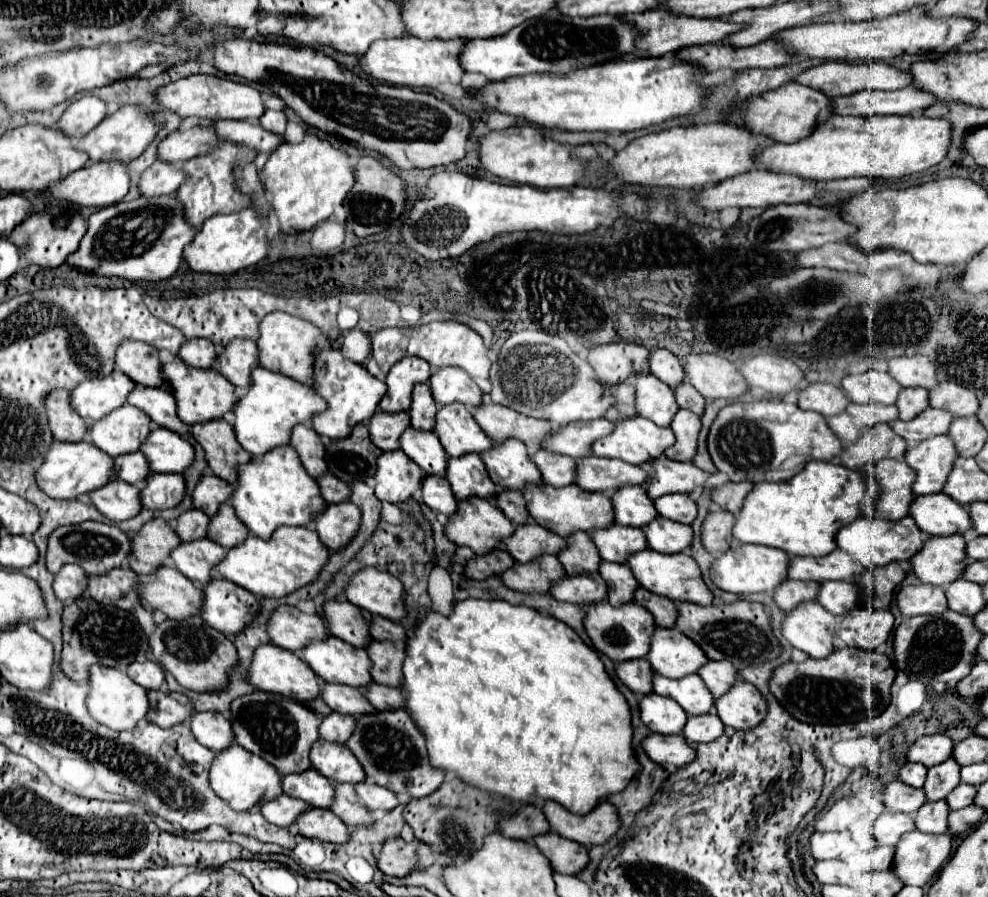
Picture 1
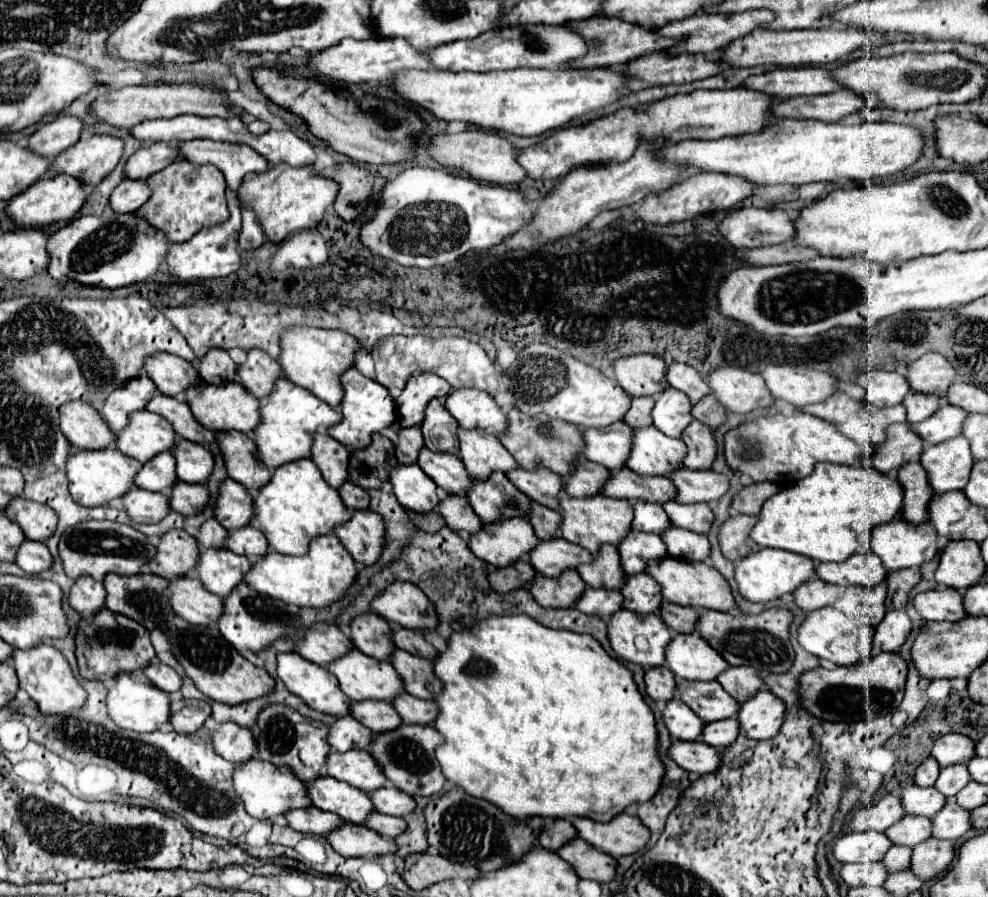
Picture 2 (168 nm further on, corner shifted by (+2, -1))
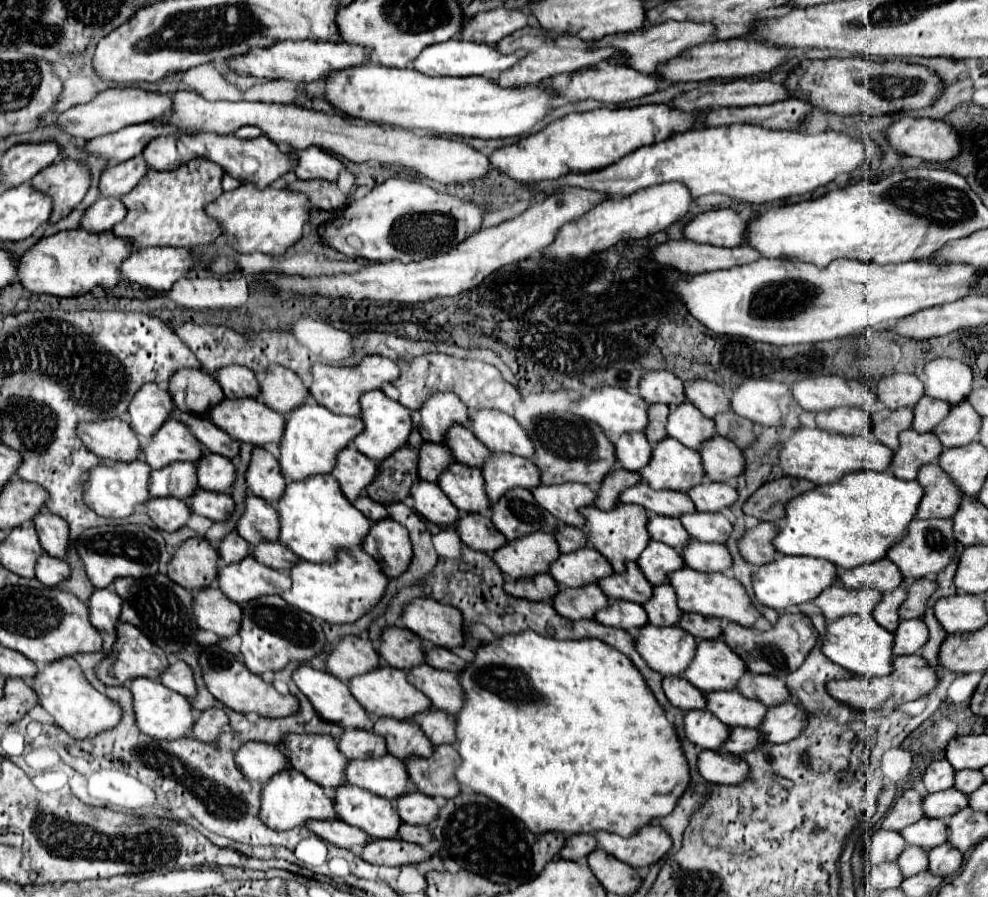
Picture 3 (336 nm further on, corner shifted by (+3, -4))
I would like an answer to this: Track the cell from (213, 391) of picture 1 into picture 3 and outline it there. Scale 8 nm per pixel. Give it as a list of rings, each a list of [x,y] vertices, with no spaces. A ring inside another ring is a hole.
[[[225,398],[211,410],[211,422],[231,434],[235,440],[249,442],[253,446],[279,444],[285,430],[285,416],[269,410],[255,398]]]

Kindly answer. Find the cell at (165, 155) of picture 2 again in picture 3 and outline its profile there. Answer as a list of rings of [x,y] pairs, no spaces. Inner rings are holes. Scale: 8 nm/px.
[[[141,156],[125,160],[121,164],[111,164],[103,170],[99,178],[99,190],[101,196],[123,196],[141,180],[141,176],[147,172],[147,164]]]

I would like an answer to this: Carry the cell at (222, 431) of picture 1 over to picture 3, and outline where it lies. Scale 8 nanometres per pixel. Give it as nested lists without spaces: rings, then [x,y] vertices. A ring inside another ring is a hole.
[[[265,448],[253,450],[251,466],[247,470],[247,484],[255,496],[267,502],[279,502],[281,494],[285,494],[287,480],[281,474],[279,460]]]

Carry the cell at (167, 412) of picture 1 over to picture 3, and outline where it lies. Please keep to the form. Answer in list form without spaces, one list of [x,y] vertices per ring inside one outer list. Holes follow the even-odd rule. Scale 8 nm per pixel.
[[[179,414],[181,420],[185,420],[193,434],[197,436],[197,440],[215,454],[221,454],[225,458],[233,458],[239,456],[239,442],[233,440],[227,432],[223,432],[221,428],[217,428],[209,418],[201,418],[201,416],[189,416],[189,414]]]

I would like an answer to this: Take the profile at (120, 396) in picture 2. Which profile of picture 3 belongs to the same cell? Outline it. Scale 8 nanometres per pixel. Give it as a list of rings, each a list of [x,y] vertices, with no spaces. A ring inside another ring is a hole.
[[[145,384],[129,404],[131,428],[141,438],[151,438],[163,422],[171,418],[173,398],[165,386]]]

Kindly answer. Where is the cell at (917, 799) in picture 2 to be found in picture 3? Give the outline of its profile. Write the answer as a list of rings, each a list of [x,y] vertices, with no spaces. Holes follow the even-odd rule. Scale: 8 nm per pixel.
[[[955,788],[927,794],[923,802],[925,816],[929,818],[949,818],[967,806],[969,806],[969,796]]]

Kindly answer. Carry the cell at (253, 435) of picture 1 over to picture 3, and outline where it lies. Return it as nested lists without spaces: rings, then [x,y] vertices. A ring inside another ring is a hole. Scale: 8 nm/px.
[[[309,400],[301,408],[287,414],[285,434],[279,444],[281,472],[287,482],[303,482],[317,474],[331,474],[337,462],[337,454],[349,446],[349,442],[363,432],[363,420],[355,416],[339,416]]]

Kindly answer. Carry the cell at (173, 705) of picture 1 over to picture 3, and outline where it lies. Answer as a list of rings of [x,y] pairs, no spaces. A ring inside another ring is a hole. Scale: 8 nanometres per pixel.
[[[223,708],[205,710],[205,712],[197,718],[197,724],[193,726],[193,738],[215,744],[227,724],[229,724],[229,716],[225,714]]]

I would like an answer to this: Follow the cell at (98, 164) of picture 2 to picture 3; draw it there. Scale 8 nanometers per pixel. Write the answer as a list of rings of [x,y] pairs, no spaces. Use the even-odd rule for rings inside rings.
[[[63,158],[41,170],[31,180],[31,188],[51,196],[53,206],[49,222],[55,224],[83,200],[89,188],[89,170],[85,164]]]

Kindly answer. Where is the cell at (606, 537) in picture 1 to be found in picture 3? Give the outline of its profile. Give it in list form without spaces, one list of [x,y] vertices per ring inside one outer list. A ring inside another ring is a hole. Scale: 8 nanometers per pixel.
[[[655,540],[649,542],[649,546],[639,556],[637,564],[641,566],[645,578],[653,582],[655,586],[667,584],[669,572],[685,568],[685,560],[679,550],[665,546],[663,542],[655,542]]]

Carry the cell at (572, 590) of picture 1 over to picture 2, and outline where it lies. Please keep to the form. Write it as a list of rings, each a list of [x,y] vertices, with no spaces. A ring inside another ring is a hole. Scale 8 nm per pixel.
[[[586,587],[584,593],[576,599],[574,607],[588,615],[598,615],[608,619],[608,615],[614,615],[618,607],[622,607],[622,595],[614,589],[594,589]]]

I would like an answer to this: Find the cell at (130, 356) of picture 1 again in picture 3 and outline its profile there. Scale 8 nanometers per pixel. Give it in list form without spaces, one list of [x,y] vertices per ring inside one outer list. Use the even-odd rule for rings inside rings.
[[[179,370],[169,382],[169,392],[181,412],[195,416],[209,416],[225,398],[217,380],[203,370]]]

